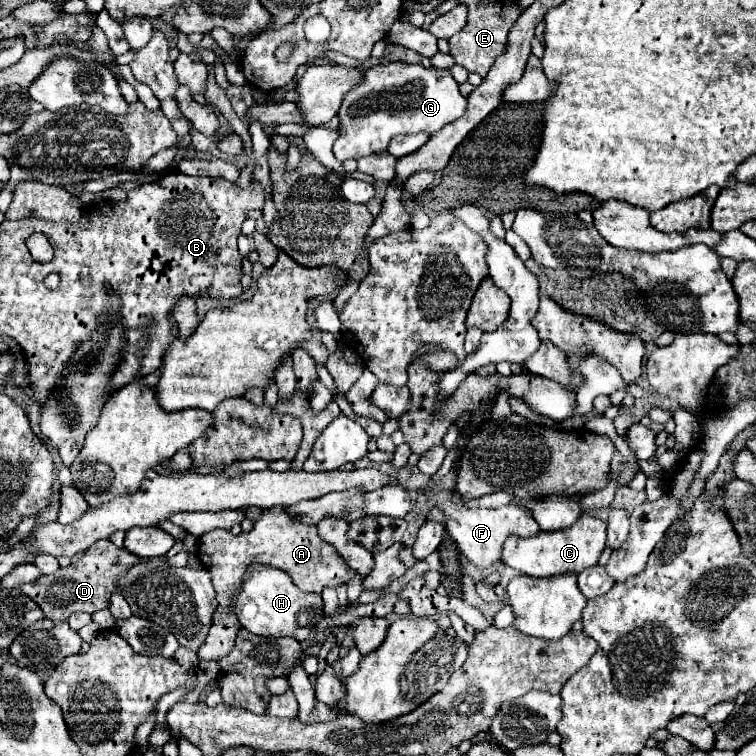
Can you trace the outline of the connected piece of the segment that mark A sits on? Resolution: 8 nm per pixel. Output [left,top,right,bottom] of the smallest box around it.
[197,508,355,660]

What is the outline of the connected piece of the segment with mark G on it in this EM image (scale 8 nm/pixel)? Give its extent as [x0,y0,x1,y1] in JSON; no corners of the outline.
[333,62,467,162]

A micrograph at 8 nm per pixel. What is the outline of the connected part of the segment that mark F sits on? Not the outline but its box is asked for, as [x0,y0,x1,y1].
[433,488,541,568]

